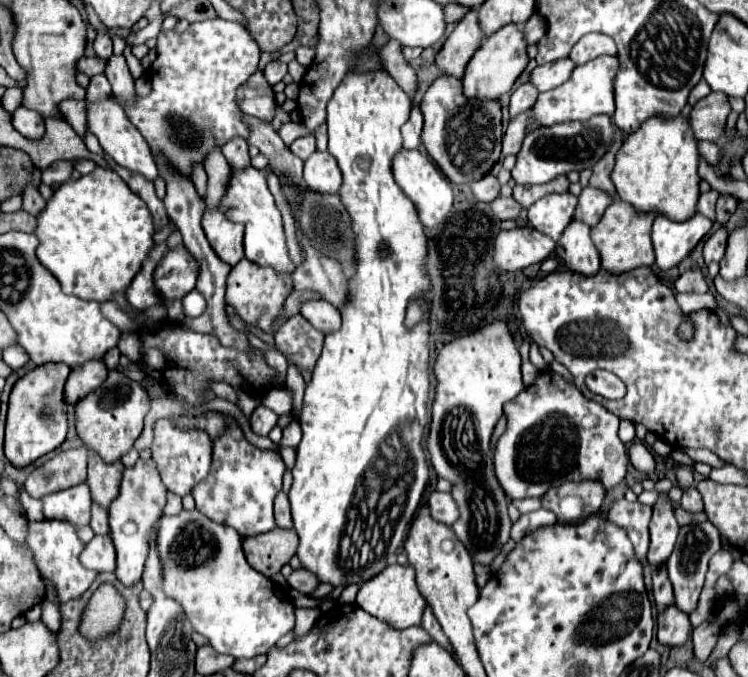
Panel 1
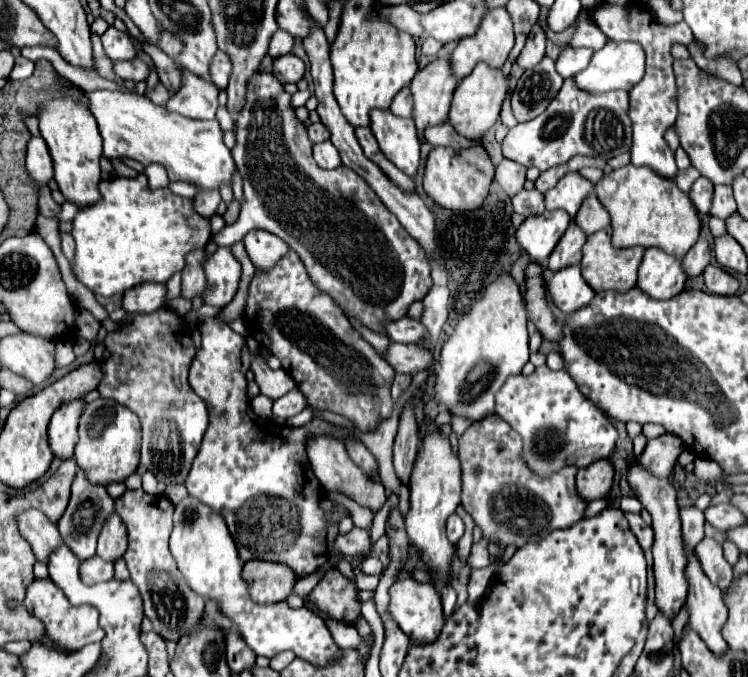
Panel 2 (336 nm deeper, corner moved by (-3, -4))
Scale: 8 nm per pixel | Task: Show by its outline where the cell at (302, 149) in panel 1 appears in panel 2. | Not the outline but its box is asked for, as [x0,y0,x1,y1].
[308,122,330,144]

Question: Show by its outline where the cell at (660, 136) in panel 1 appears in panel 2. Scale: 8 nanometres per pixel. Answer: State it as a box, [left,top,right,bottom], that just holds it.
[596,164,700,256]

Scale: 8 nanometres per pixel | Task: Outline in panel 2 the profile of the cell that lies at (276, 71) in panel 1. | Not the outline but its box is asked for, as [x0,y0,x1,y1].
[272,54,304,82]

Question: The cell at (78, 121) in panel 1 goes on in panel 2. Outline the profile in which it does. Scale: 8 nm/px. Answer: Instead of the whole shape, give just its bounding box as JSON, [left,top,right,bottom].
[144,164,170,190]

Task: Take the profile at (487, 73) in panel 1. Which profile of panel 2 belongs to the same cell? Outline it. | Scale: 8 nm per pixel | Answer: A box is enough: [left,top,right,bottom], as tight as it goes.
[448,64,508,140]

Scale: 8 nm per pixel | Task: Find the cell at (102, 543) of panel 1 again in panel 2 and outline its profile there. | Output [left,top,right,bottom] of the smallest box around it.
[80,556,114,584]

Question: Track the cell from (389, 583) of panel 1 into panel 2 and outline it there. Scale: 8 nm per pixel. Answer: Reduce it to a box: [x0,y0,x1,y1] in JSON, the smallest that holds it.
[388,578,444,642]

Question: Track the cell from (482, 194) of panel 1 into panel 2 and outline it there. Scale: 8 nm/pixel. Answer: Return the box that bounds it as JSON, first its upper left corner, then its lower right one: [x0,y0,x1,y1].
[494,160,526,196]

